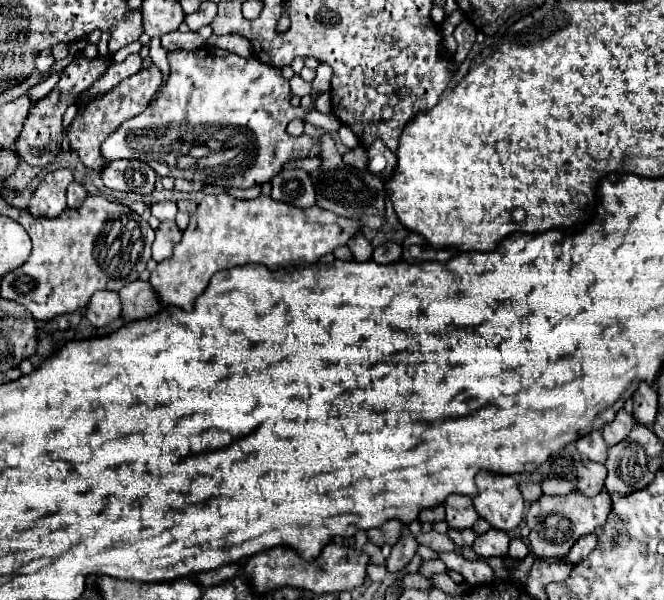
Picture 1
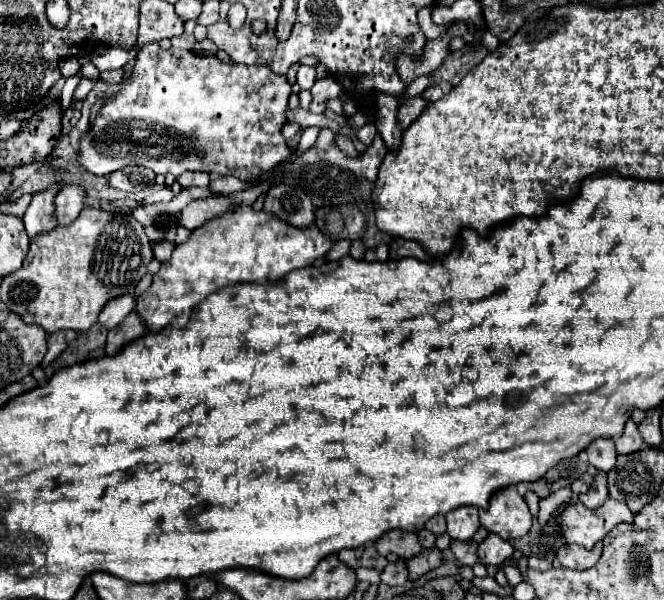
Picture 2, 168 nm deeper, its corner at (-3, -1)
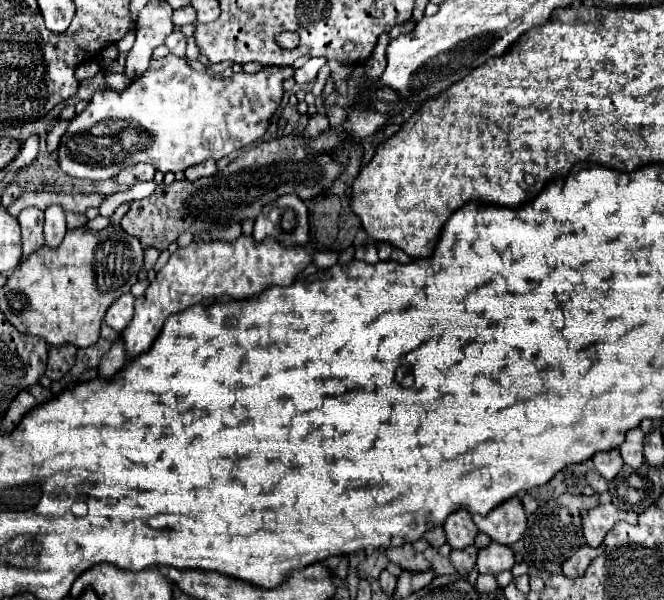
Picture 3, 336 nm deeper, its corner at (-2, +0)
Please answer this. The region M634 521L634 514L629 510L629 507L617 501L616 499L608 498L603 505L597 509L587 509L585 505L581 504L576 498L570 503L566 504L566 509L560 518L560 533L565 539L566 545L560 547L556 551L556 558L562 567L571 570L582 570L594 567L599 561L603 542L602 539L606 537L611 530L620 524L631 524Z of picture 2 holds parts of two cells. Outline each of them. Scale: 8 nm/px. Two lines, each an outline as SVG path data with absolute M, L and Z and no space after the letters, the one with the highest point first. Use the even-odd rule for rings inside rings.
M575 498L566 504L560 518L560 533L566 544L591 549L616 526L633 521L634 514L622 501L608 498L603 505L591 510Z
M602 541L596 543L591 549L585 549L582 545L577 544L566 544L556 551L556 558L566 569L589 569L599 561L603 547Z

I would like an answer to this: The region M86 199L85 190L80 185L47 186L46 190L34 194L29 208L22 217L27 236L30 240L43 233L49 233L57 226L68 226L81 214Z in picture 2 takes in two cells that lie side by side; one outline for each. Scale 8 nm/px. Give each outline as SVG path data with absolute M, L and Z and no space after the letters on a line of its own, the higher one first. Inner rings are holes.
M58 185L47 186L46 190L34 194L29 208L22 217L27 236L30 240L43 233L49 233L58 226L54 216L55 196L59 193Z
M66 185L60 187L55 196L54 216L58 226L68 226L81 214L86 199L85 190L80 185Z

